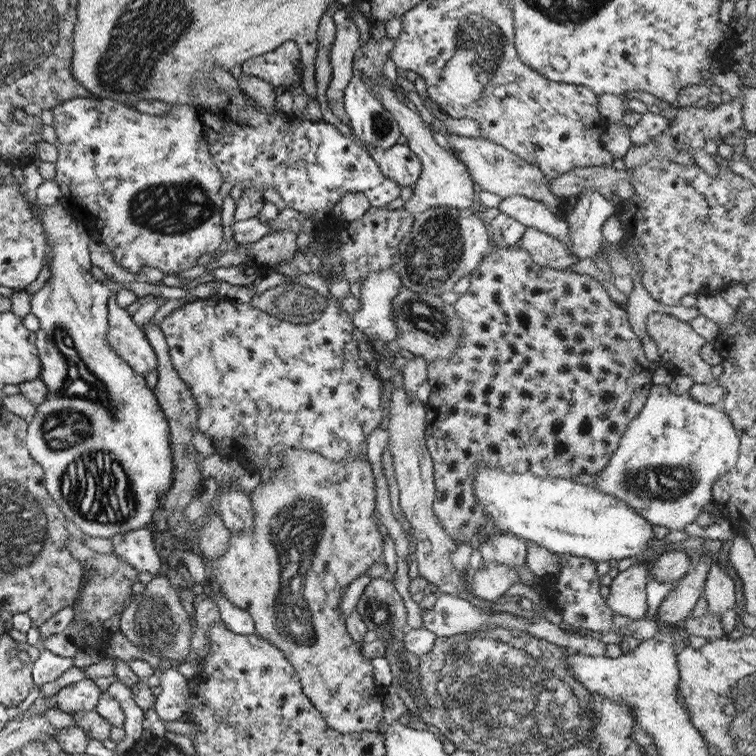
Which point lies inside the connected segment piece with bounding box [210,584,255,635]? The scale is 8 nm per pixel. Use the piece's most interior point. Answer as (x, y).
(234, 619)

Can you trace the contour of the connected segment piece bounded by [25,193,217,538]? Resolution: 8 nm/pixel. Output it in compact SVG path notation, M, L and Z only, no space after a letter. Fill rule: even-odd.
M32 193L28 195L29 210L33 214L39 216L42 227L46 237L48 238L48 254L46 260L51 260L49 266L51 266L51 275L48 278L47 283L42 286L34 294L30 295L30 307L29 312L37 318L39 327L35 332L34 346L37 350L38 359L40 362L40 373L38 379L44 383L46 388L46 399L42 400L36 407L33 419L26 426L25 442L28 448L30 457L42 468L43 478L42 483L44 484L47 494L53 499L53 502L59 507L59 510L63 513L63 516L67 521L71 521L76 528L79 528L85 535L89 535L95 538L110 538L114 534L129 532L137 530L138 528L144 527L145 524L152 520L152 512L155 509L161 510L160 504L158 504L158 498L169 488L170 476L172 473L172 460L170 459L170 442L169 442L169 431L167 426L167 420L159 410L158 404L156 403L152 390L148 389L145 384L142 374L136 373L121 357L117 356L111 348L106 338L108 336L108 320L107 311L105 304L109 295L113 290L117 292L119 289L132 290L137 297L152 294L154 296L161 296L165 299L177 300L179 299L183 303L189 303L196 299L207 299L212 298L212 294L216 292L217 286L213 281L199 283L195 287L187 288L186 290L180 287L169 287L164 284L151 284L143 280L140 282L115 283L110 277L106 275L107 280L104 283L99 283L89 273L91 263L89 263L89 253L87 251L87 241L91 238L87 228L79 220L75 220L70 216L67 208L62 207L58 202L55 205L39 205L37 200L32 196Z

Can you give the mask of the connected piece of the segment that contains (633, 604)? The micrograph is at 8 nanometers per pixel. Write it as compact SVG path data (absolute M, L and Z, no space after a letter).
M632 562L611 580L607 600L604 600L605 605L613 614L625 616L633 622L642 619L647 610L647 581L647 565Z

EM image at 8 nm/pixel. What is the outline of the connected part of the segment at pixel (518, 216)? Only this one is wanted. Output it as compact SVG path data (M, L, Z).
M521 195L505 197L500 201L497 210L524 227L531 227L554 236L562 243L569 244L567 220L557 219L541 202Z

